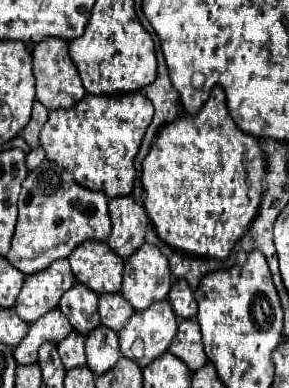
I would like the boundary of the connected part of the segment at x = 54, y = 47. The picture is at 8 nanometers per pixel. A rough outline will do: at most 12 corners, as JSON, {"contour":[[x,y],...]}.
{"contour":[[66,40],[32,50],[36,100],[48,110],[86,96]]}

